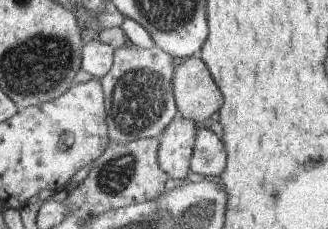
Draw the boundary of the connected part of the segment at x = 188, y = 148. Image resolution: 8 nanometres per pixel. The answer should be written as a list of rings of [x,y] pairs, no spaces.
[[[178,115],[160,137],[159,166],[173,183],[187,179],[192,171],[192,158],[199,131],[195,120]]]

